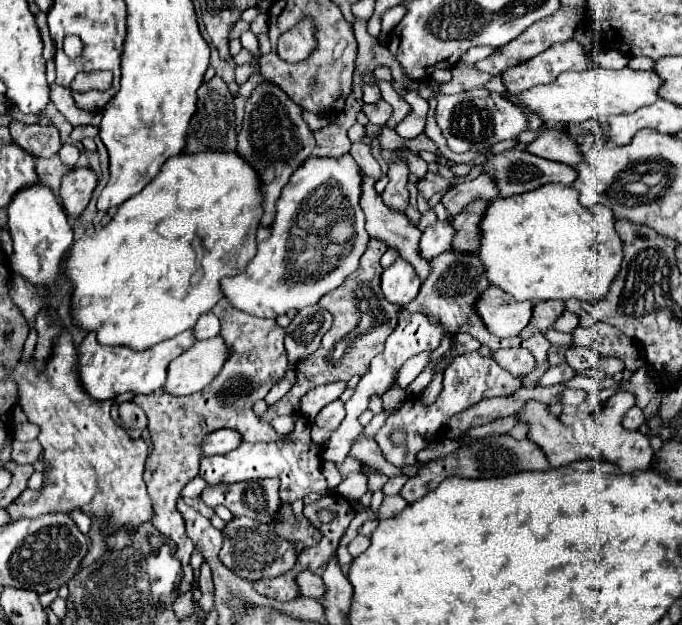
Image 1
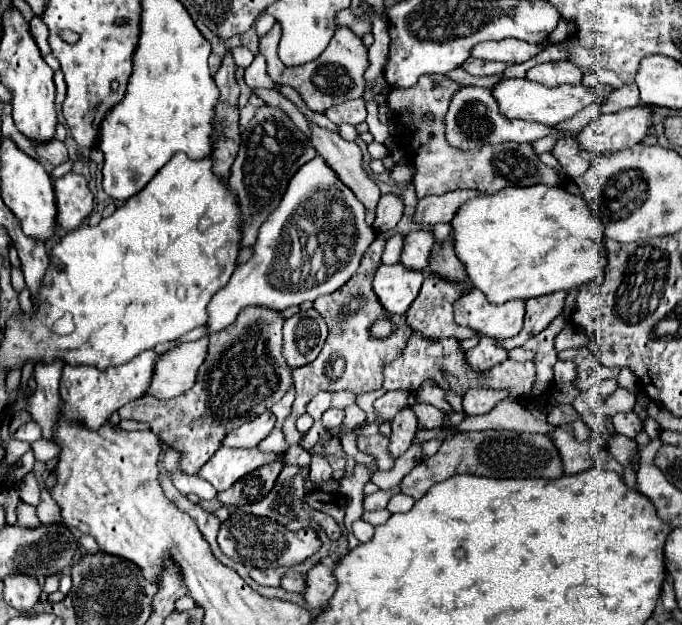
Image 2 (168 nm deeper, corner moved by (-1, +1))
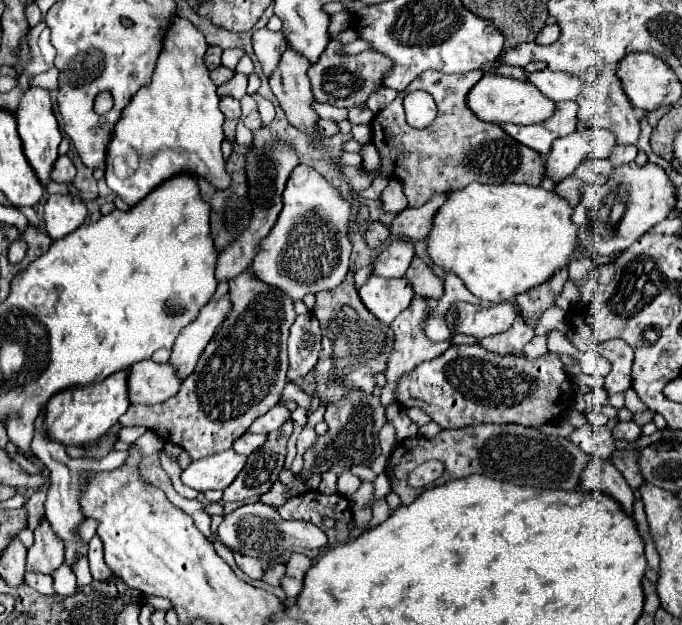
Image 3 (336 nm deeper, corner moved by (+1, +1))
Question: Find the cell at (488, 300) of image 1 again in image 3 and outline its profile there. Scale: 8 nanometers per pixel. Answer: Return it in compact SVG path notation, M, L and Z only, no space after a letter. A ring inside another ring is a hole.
M457 301L449 307L445 321L451 333L463 333L463 335L473 335L477 341L497 335L513 321L517 319L517 313L513 305L495 305L495 307L481 307L481 305L471 305Z

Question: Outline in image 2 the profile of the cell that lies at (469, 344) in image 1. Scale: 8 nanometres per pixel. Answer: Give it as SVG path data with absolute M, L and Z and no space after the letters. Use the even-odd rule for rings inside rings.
M551 293L547 297L537 297L537 299L527 299L527 315L525 315L525 325L521 329L521 333L513 339L497 339L499 347L505 349L515 349L521 347L527 339L531 339L533 335L541 333L557 315L563 313L563 303L565 303L567 293Z

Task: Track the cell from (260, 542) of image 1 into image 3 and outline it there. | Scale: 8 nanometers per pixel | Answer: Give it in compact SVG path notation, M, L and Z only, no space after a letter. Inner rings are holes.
M251 503L235 509L233 513L223 517L223 523L217 531L219 541L229 547L231 551L239 551L249 557L257 557L263 561L275 561L283 551L291 547L303 547L303 549L321 549L327 543L327 535L323 529L309 521L285 521L273 505L267 503Z

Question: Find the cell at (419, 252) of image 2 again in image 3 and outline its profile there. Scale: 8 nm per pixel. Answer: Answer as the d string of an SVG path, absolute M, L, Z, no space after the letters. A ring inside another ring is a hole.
M391 241L373 261L373 275L379 277L403 277L413 259L413 245L407 241Z

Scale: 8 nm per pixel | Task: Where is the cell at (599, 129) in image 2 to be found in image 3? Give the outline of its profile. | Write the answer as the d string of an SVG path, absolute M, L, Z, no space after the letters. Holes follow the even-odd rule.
M577 129L577 133L571 133L569 137L561 137L553 143L547 159L545 159L545 175L553 181L559 183L565 177L573 175L573 171L587 159L607 159L611 149L613 149L613 133L605 133L605 129Z

